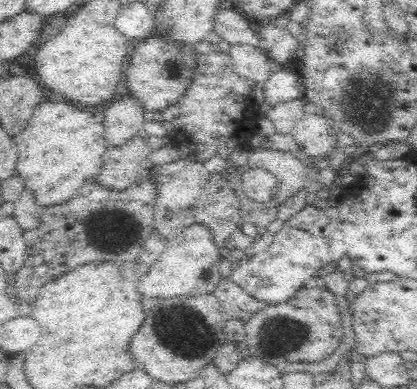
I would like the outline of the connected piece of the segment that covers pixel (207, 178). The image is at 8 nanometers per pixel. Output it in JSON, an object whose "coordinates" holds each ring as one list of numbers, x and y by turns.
{"coordinates":[[174,161,165,165,154,165,154,172,150,173,157,180,158,198,155,207,155,230,169,240,180,231,194,223,200,223,210,229,218,249,225,255,223,247,236,231,240,223,240,201,230,187,229,177,225,174,210,174,203,165,190,161]]}

